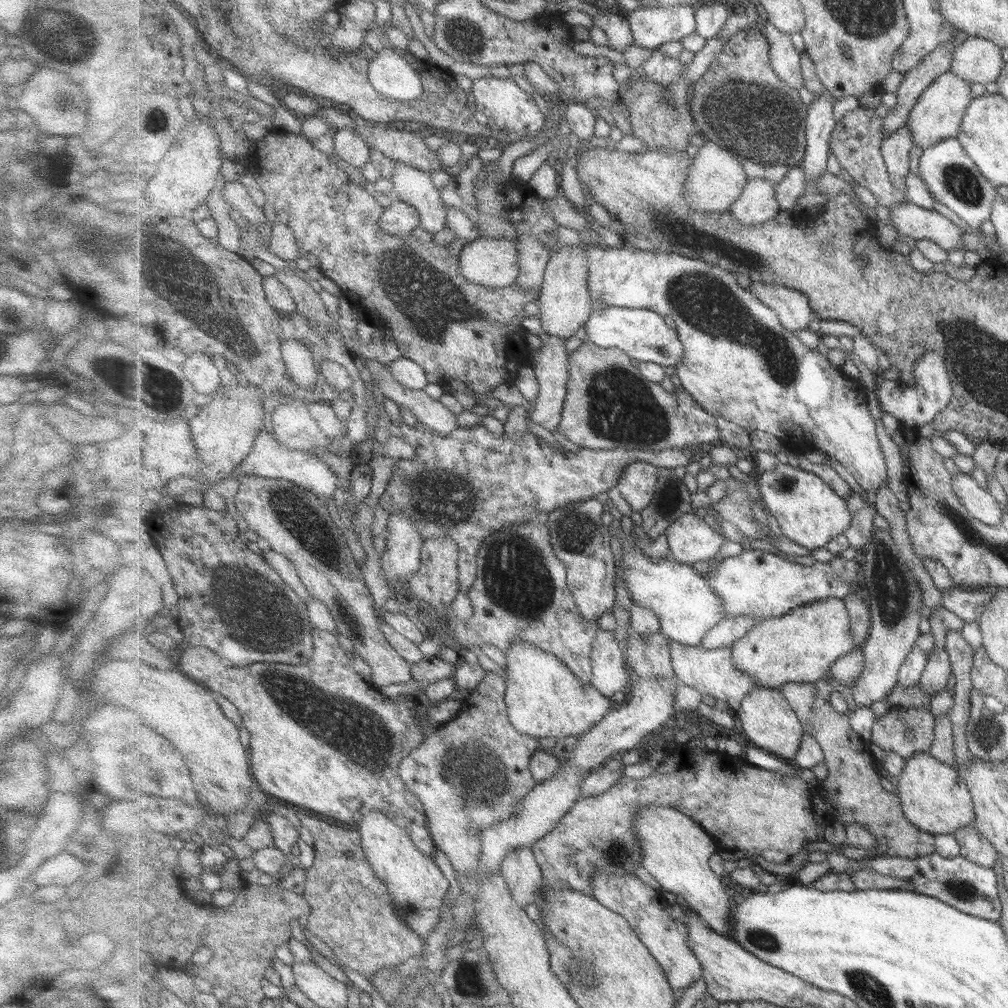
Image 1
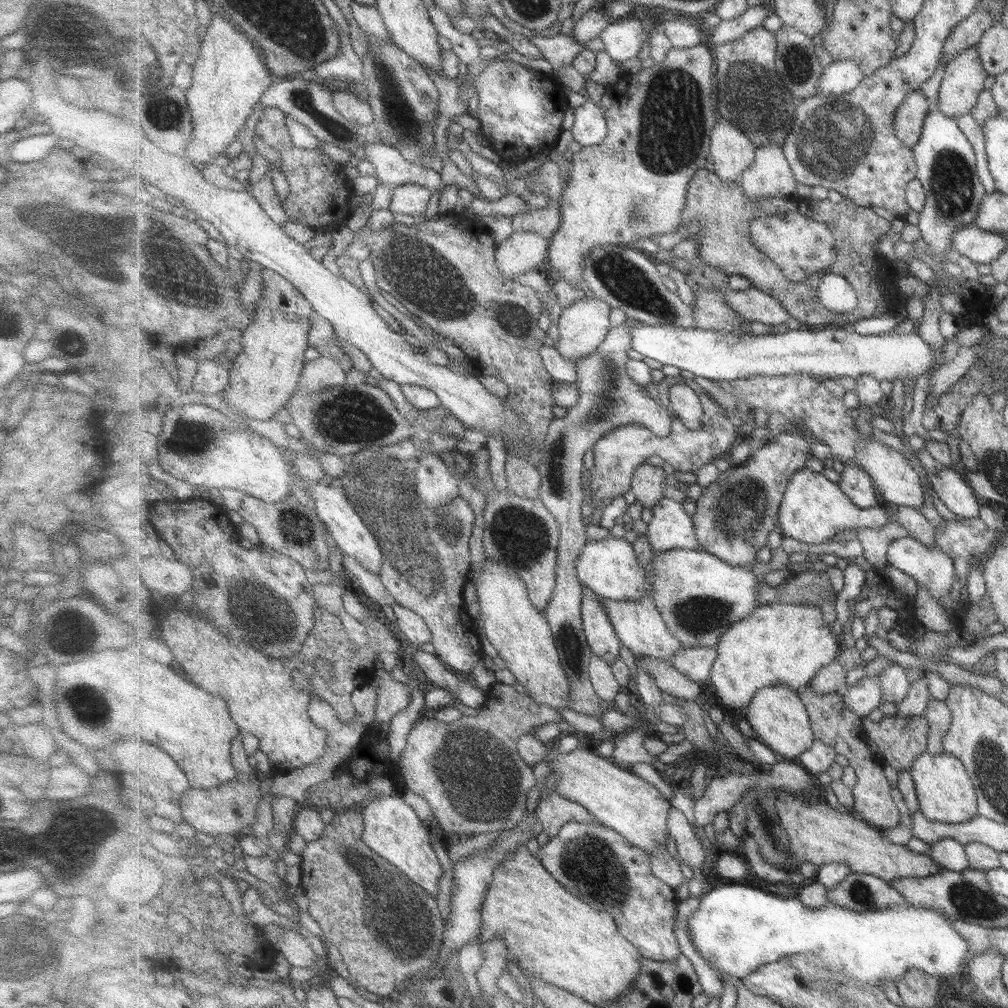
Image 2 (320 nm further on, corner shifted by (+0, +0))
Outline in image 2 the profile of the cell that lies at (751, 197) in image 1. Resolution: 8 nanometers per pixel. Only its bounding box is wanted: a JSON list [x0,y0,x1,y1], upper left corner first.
[739,144,799,202]

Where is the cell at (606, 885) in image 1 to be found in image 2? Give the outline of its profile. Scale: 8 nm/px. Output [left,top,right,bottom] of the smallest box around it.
[538,822,681,962]

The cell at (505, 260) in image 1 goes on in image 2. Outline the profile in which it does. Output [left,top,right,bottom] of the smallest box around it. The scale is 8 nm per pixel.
[495,232,550,280]

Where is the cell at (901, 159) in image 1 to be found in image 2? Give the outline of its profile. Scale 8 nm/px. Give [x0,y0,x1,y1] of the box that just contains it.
[895,90,928,149]

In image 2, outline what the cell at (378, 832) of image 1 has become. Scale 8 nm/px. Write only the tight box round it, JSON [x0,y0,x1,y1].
[362,794,443,896]

